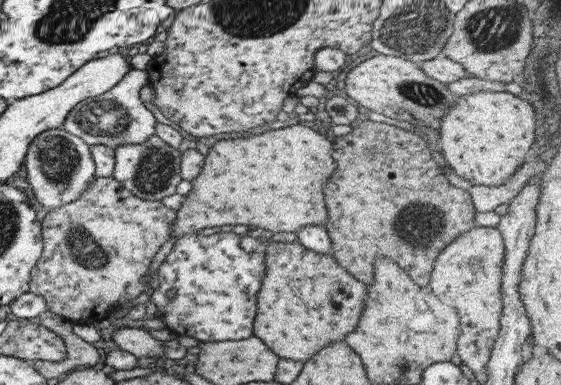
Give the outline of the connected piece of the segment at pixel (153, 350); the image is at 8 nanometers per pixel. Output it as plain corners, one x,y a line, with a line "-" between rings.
117,328
111,334
112,341
119,350
132,354
138,358
165,358
162,341
154,339
148,332
139,328

